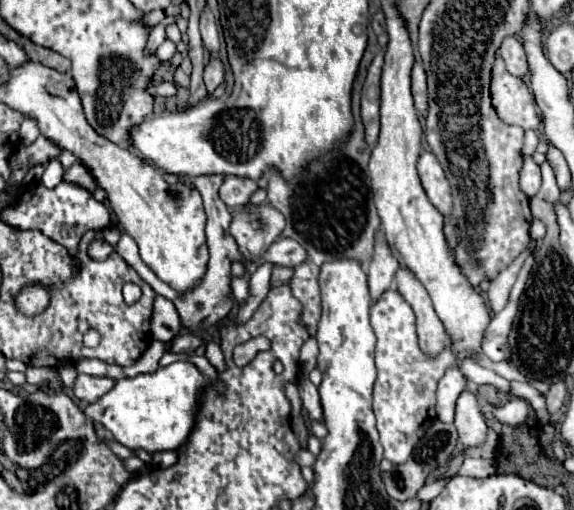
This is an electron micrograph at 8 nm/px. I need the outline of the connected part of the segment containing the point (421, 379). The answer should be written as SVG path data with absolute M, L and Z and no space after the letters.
M396 289L384 291L376 303L370 307L370 323L378 337L376 343L376 383L374 383L374 401L372 411L376 415L376 427L380 433L380 445L384 447L384 457L390 459L394 465L404 463L412 451L414 445L424 435L424 429L428 421L434 417L430 415L430 409L436 405L436 385L446 369L458 367L472 371L472 383L476 385L494 385L502 393L508 393L508 381L500 375L496 375L490 369L484 369L476 365L472 359L458 359L448 347L436 357L428 357L420 345L416 335L416 323L414 323L414 311L408 305L408 301L400 295Z

